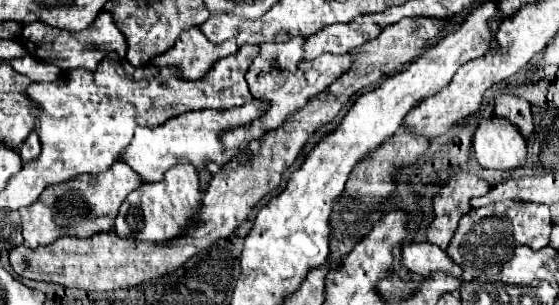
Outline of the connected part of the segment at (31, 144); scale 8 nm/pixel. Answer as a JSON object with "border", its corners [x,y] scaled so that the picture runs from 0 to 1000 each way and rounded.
{"border":[[[55,436],[55,443],[45,456],[41,482],[34,482],[34,502],[38,502],[41,534],[66,521],[66,515],[70,515],[70,495],[73,495],[73,469],[70,469],[70,456],[66,456],[66,436]]]}

